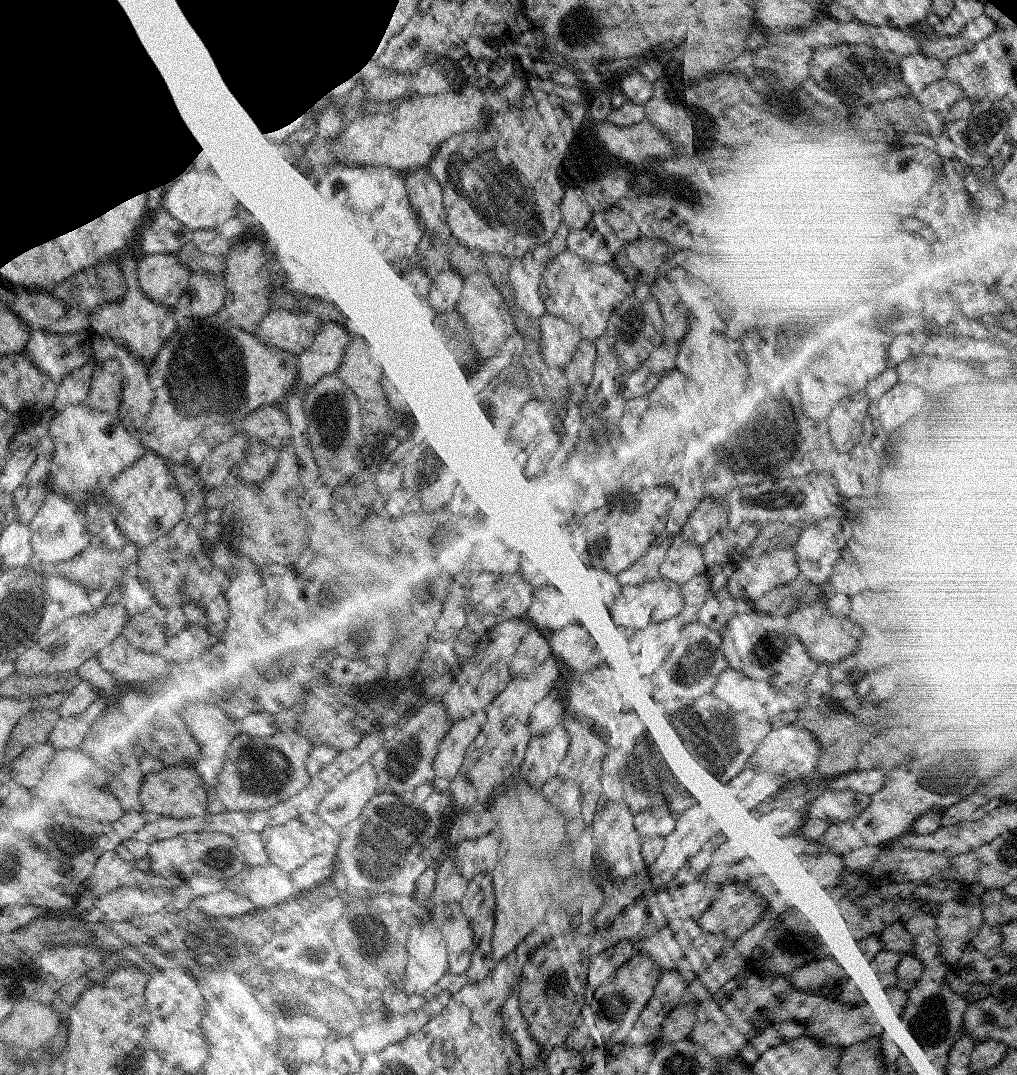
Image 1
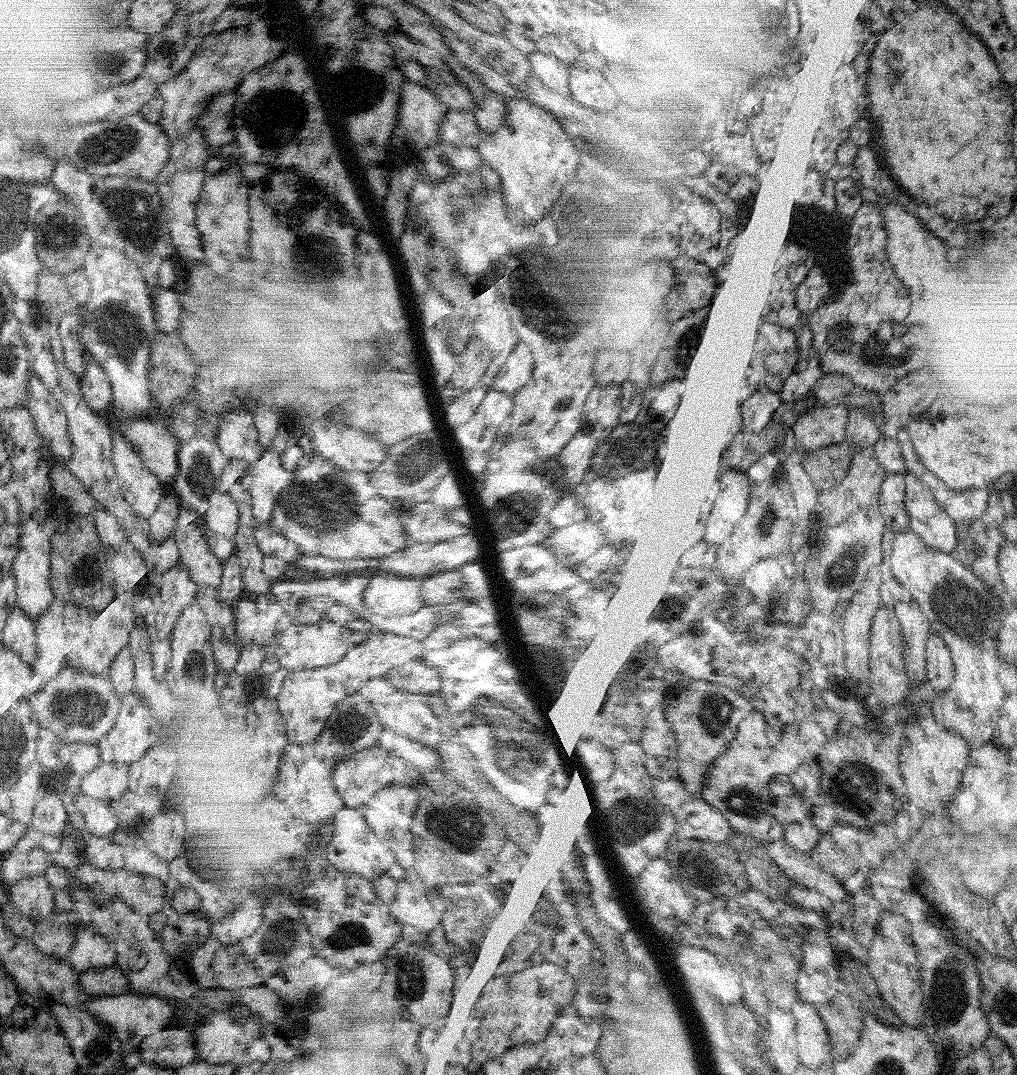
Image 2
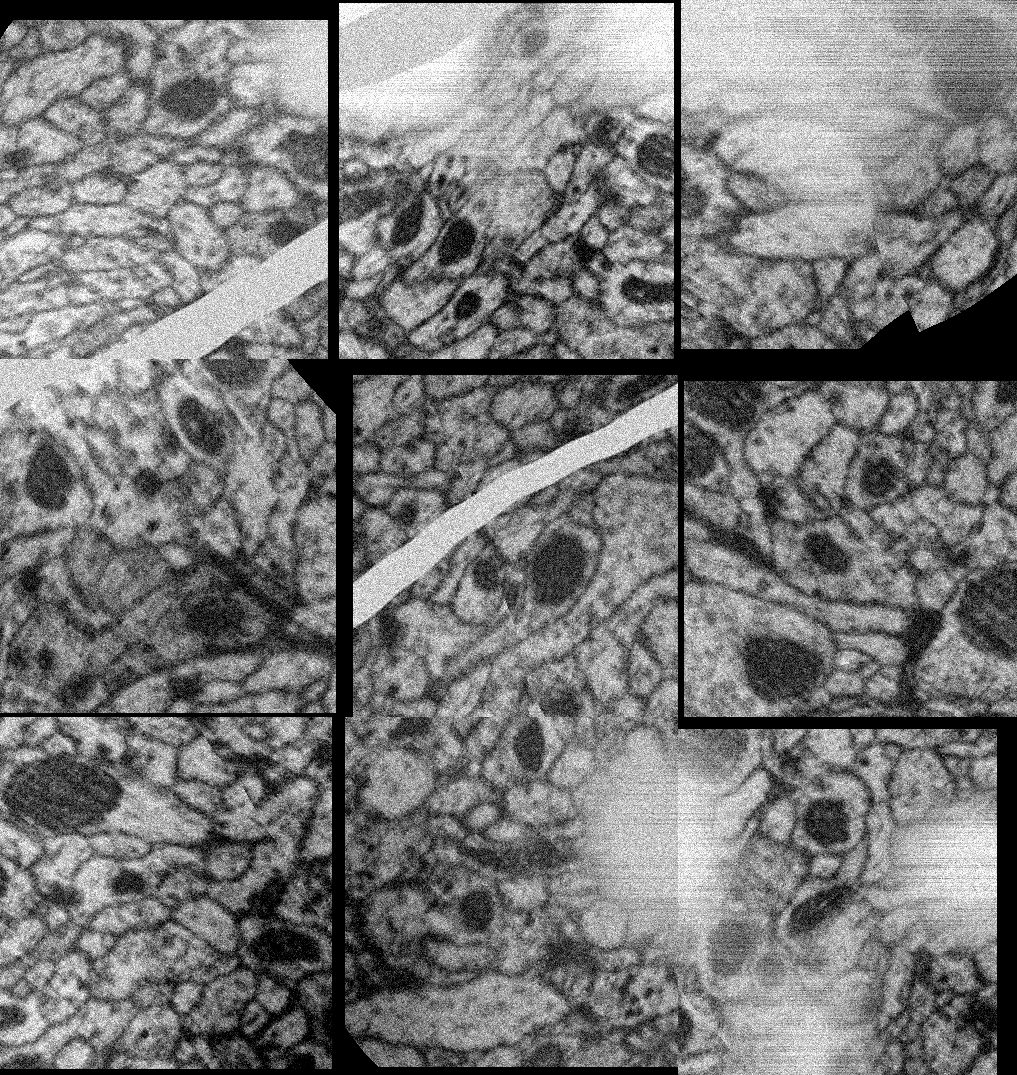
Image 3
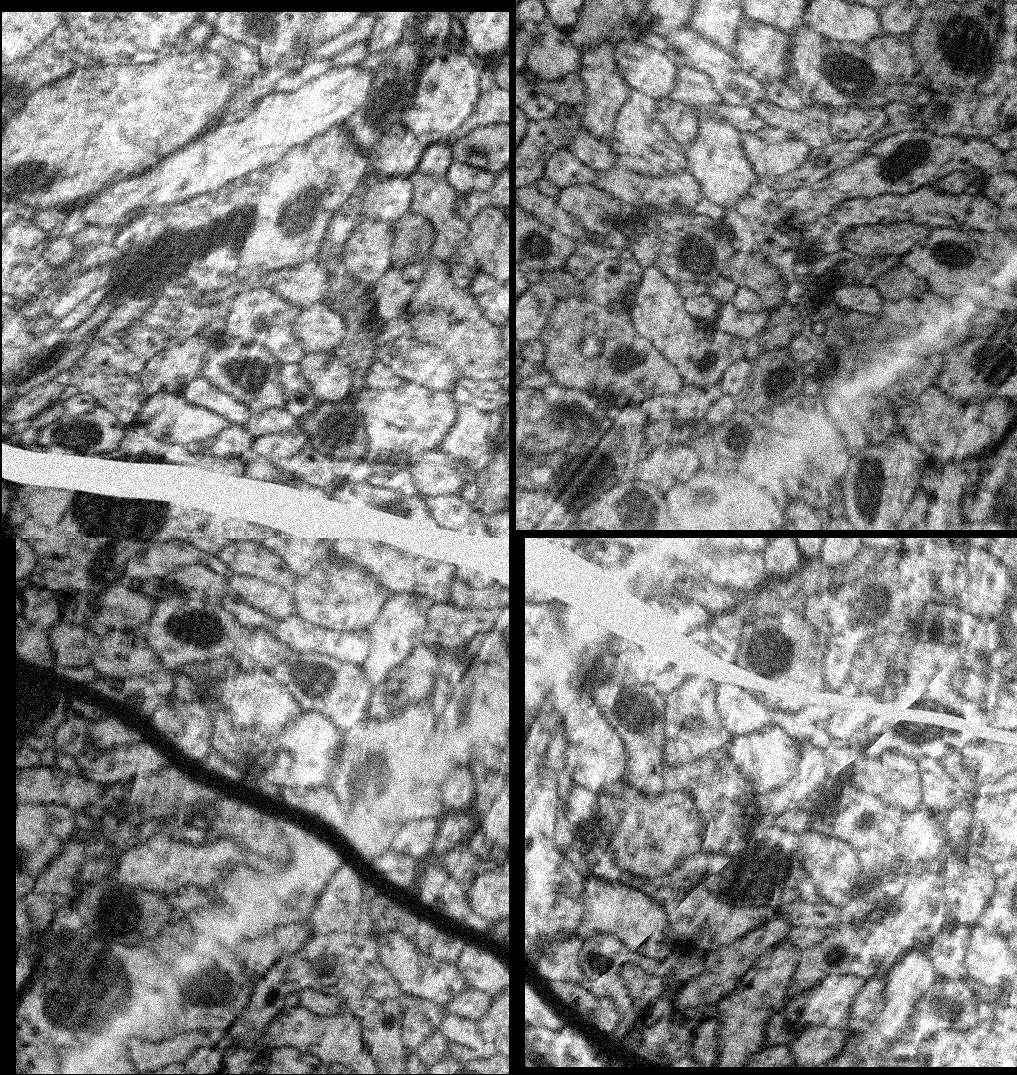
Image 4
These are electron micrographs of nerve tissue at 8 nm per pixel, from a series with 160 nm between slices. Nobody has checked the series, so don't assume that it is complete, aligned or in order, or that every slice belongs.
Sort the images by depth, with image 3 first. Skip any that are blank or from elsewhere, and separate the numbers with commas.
3, 1, 2, 4

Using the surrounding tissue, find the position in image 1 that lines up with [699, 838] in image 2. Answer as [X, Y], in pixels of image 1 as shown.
[205, 741]

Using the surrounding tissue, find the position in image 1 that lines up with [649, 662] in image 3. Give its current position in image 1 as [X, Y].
[473, 906]

